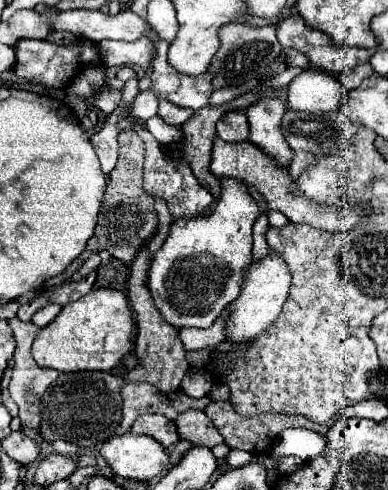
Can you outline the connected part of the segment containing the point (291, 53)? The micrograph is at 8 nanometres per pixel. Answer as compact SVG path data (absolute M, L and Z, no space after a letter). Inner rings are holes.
M282 50L282 54L286 54L286 62L288 66L300 66L300 68L310 68L308 58L302 52L296 50Z

